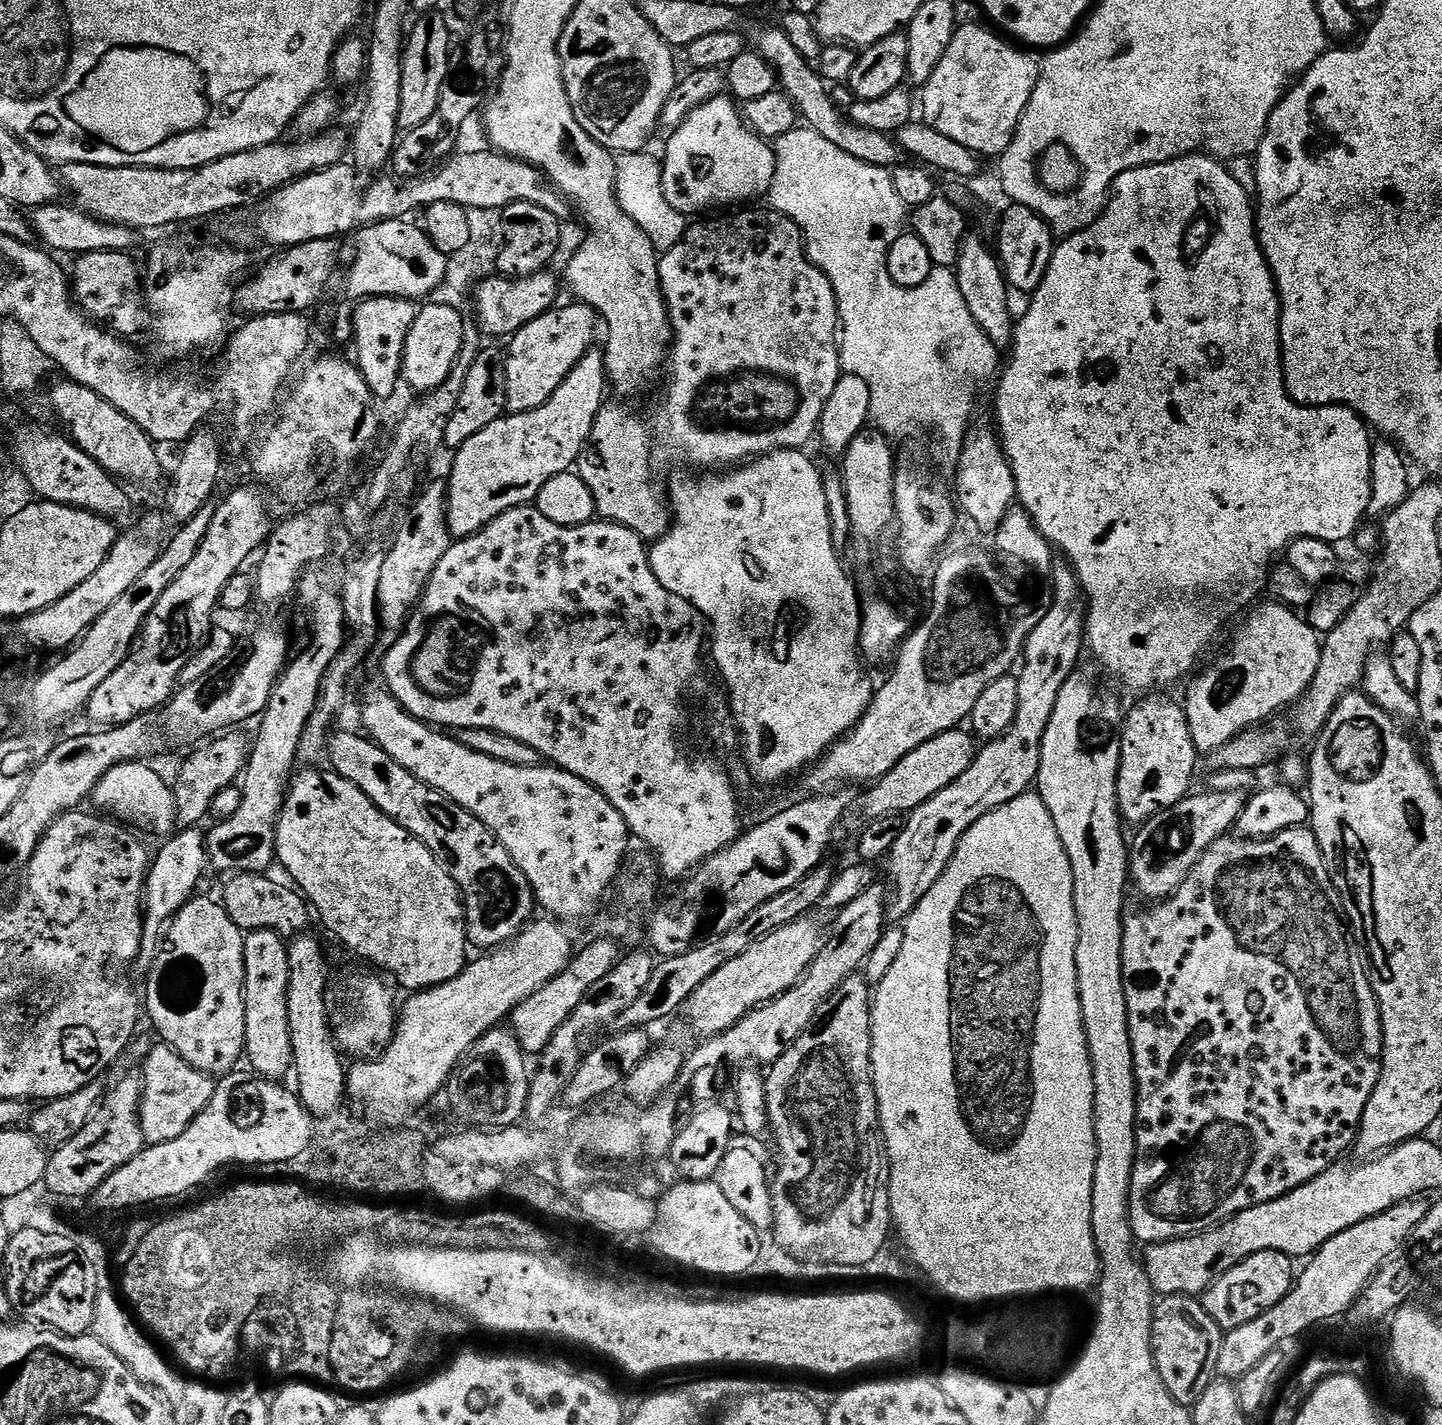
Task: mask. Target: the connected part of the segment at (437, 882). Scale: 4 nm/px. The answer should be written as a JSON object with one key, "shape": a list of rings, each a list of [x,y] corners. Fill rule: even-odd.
{"shape":[[[308,766],[303,769],[305,772],[297,771],[293,775],[288,790],[284,798],[284,806],[280,810],[280,815],[276,818],[276,860],[278,864],[288,871],[287,879],[302,893],[309,905],[320,915],[320,920],[324,923],[324,928],[328,932],[333,932],[350,951],[356,956],[361,956],[364,960],[369,960],[381,973],[388,973],[406,988],[409,993],[415,994],[423,992],[425,988],[437,988],[439,984],[450,982],[450,978],[458,978],[462,970],[470,963],[470,945],[468,942],[468,925],[464,919],[464,902],[460,895],[460,887],[450,878],[450,874],[430,854],[430,850],[414,834],[410,834],[398,822],[394,822],[354,782],[346,782],[338,773],[331,770],[319,772],[321,769],[316,766]]]}

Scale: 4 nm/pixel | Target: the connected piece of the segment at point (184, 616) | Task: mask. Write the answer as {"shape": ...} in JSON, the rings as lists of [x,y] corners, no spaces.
{"shape":[[[236,488],[221,504],[215,505],[216,513],[210,522],[210,530],[206,530],[206,538],[202,546],[198,546],[198,554],[194,554],[194,559],[190,561],[190,566],[170,582],[166,594],[158,598],[158,606],[150,610],[150,614],[144,620],[143,629],[138,637],[138,647],[128,655],[126,662],[110,674],[94,690],[94,694],[88,699],[86,713],[90,719],[96,723],[96,726],[115,726],[125,724],[139,716],[148,716],[164,707],[172,699],[179,685],[179,675],[186,664],[201,647],[204,641],[214,630],[212,624],[212,615],[218,612],[220,595],[223,594],[223,588],[235,575],[242,572],[244,563],[252,555],[259,553],[265,547],[269,536],[274,529],[273,522],[268,521],[268,508],[264,505],[264,500],[252,488]]]}

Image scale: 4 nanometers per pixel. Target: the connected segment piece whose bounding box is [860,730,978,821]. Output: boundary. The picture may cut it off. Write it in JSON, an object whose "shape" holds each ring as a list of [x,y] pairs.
{"shape":[[[964,730],[943,732],[930,738],[930,742],[922,742],[922,746],[918,746],[918,750],[910,750],[910,754],[906,754],[906,758],[902,758],[902,762],[898,762],[894,770],[890,770],[882,779],[875,781],[867,789],[869,792],[860,800],[860,808],[868,815],[867,819],[882,820],[885,817],[899,817],[901,814],[912,812],[918,806],[922,806],[922,802],[934,798],[934,794],[946,790],[950,782],[962,778],[962,774],[970,770],[978,751],[977,741],[967,731],[965,732]]]}

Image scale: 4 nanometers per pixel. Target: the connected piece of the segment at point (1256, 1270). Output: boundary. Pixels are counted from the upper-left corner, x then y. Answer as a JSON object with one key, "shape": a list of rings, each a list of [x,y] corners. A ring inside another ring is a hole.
{"shape":[[[1264,1250],[1238,1262],[1234,1270],[1226,1270],[1226,1274],[1219,1276],[1204,1292],[1202,1303],[1206,1314],[1210,1314],[1214,1322],[1218,1322],[1221,1330],[1254,1322],[1254,1318],[1266,1314],[1266,1310],[1278,1306],[1278,1302],[1282,1302],[1282,1298],[1290,1294],[1298,1275],[1297,1269],[1292,1269],[1292,1265],[1294,1260],[1291,1256],[1274,1250]]]}

